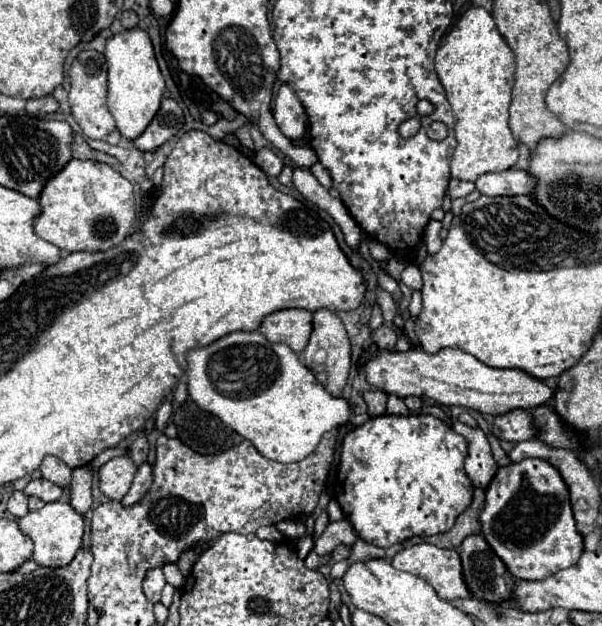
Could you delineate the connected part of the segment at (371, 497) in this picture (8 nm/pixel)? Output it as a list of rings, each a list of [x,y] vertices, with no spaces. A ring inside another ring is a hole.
[[[383,414],[353,428],[341,446],[339,456],[339,494],[337,502],[357,536],[373,546],[389,548],[411,536],[433,536],[447,532],[457,516],[471,504],[473,484],[463,470],[467,442],[435,416],[391,416]]]

